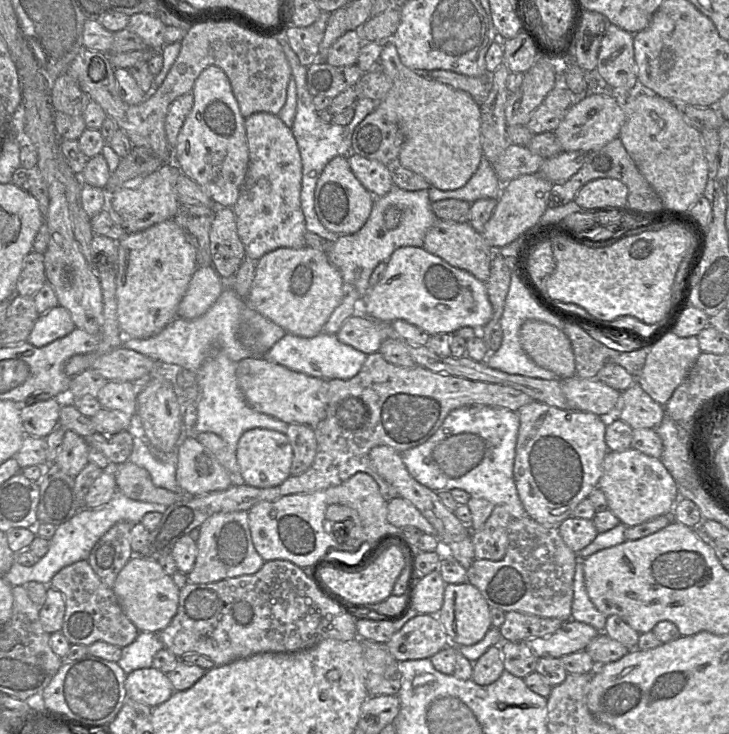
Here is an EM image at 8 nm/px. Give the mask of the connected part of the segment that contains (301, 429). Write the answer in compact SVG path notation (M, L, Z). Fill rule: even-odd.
M292 423L288 425L286 436L293 451L291 475L300 475L310 468L317 452L314 430L307 425Z

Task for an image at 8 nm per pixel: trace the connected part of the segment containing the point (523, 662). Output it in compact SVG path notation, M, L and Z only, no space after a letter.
M502 641L499 645L504 670L524 679L536 670L538 659L524 642Z

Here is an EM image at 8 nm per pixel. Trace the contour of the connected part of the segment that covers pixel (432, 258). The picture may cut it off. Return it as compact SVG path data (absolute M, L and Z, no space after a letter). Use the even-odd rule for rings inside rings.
M400 247L386 261L381 280L358 302L358 312L376 322L403 320L424 330L430 336L454 334L462 327L482 329L492 318L493 309L488 298L486 284L465 270L455 268L423 247Z

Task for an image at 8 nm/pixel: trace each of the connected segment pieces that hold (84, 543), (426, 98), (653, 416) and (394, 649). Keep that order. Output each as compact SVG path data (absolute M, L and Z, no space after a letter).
M116 485L116 491L107 504L98 508L80 509L71 519L57 526L55 534L49 540L50 547L48 552L33 566L25 567L15 561L4 578L12 587L24 586L31 581L49 585L54 575L62 568L77 561L87 560L96 542L116 523L125 521L131 524L138 524L141 523L145 514L149 512L163 514L167 507L164 504L130 499Z
M391 40L383 43L380 60L392 87L386 97L377 102L376 111L385 120L395 123L403 134L404 142L399 155L401 165L439 190L463 187L483 158L480 106L468 93L404 66Z
M635 382L621 392L618 409L611 417L618 417L633 430L640 428L656 429L664 417L664 406L655 402Z
M417 614L395 632L386 643L397 661L430 658L450 644L436 616Z

